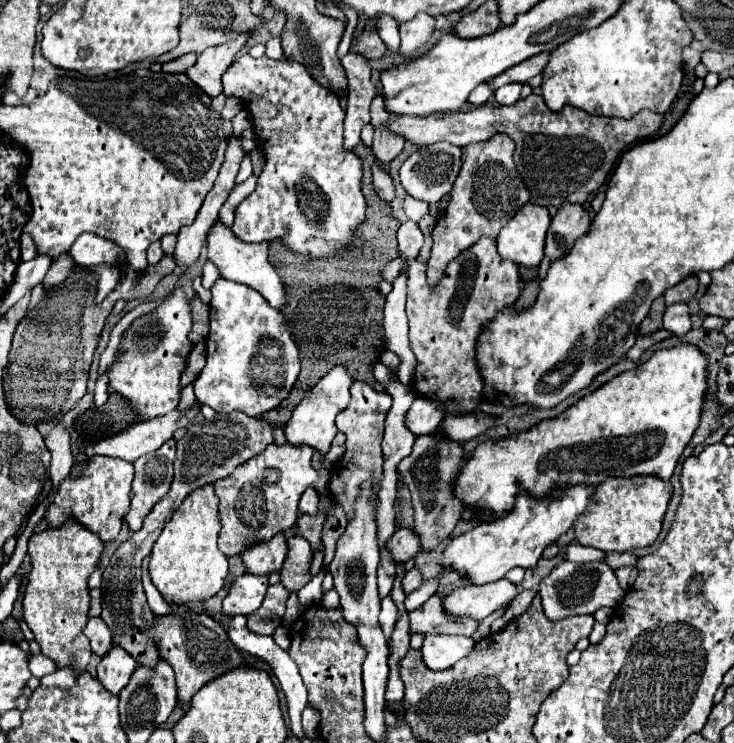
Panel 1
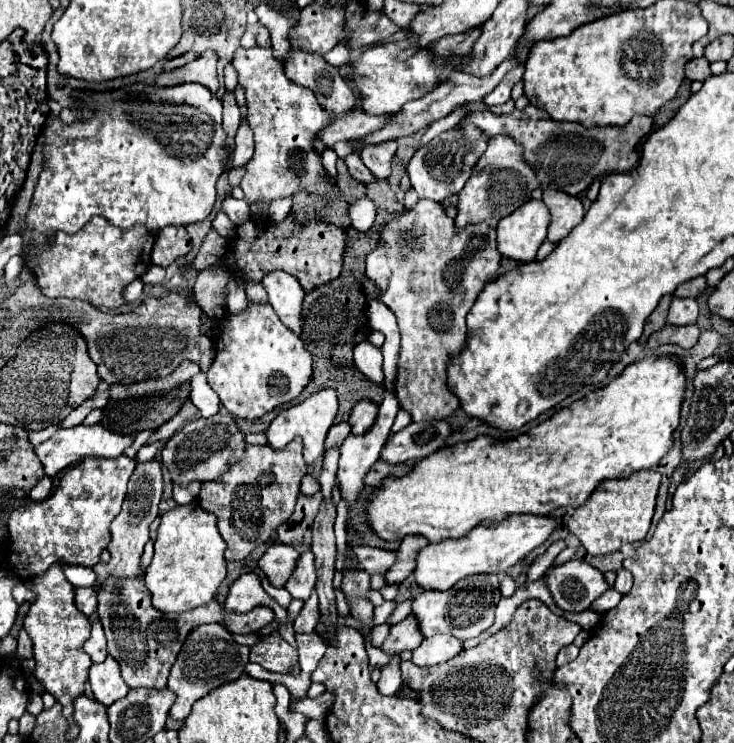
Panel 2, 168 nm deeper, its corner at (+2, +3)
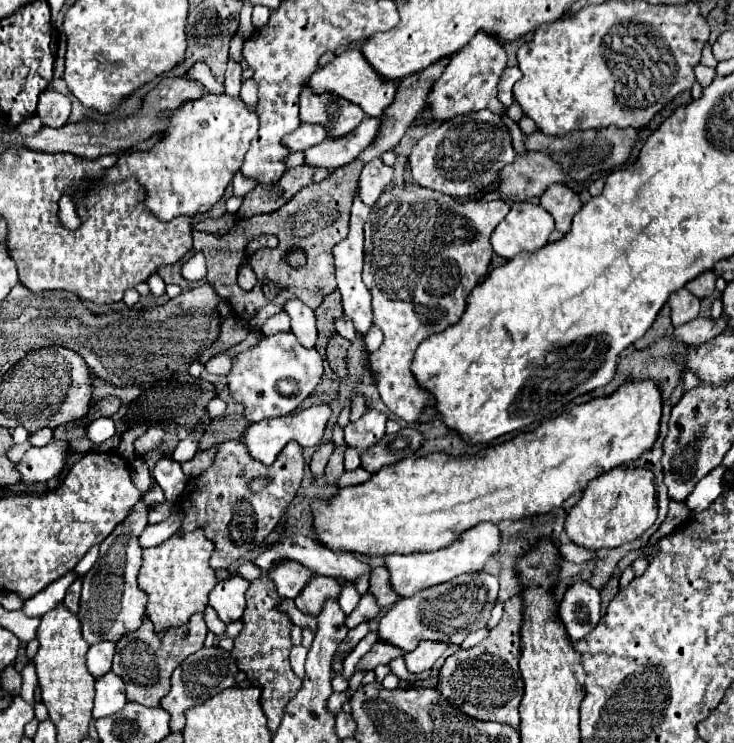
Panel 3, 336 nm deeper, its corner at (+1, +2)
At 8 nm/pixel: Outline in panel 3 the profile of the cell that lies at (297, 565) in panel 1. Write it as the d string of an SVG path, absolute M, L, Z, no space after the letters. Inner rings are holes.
M316 576L312 578L312 582L308 582L308 586L304 588L304 594L300 594L300 598L296 598L294 604L300 612L318 616L324 604L328 600L338 600L338 596L340 596L340 584L336 578Z

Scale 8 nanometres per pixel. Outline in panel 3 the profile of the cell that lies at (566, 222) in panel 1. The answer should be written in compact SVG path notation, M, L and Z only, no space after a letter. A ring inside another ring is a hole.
M552 184L542 196L540 206L548 210L556 220L556 230L566 234L572 226L574 214L580 210L582 202L574 190L570 190L566 184Z

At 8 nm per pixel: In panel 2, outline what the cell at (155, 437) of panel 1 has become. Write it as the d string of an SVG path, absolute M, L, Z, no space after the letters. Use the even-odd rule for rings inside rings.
M75 425L69 429L59 429L51 439L47 439L45 443L37 445L37 457L41 459L43 467L45 467L45 475L53 477L57 475L61 469L77 465L83 459L115 459L125 455L125 451L133 445L133 437L131 435L119 435L119 433L111 433L107 429L103 429L101 425Z

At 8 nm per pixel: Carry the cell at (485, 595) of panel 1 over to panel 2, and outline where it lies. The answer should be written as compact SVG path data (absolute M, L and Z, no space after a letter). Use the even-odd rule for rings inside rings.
M475 575L475 577L465 577L463 581L459 581L455 589L419 593L413 601L411 613L419 619L419 627L425 637L431 637L435 633L447 633L447 635L453 635L465 641L469 637L477 637L487 627L491 627L493 621L489 621L489 605L497 605L499 599L501 599L499 577L497 575Z

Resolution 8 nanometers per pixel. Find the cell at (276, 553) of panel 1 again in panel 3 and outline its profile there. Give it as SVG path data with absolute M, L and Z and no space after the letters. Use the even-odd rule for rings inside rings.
M284 562L284 566L276 570L276 574L268 574L268 576L276 582L280 596L296 598L304 590L304 586L314 578L314 572L310 568L296 566L294 562Z

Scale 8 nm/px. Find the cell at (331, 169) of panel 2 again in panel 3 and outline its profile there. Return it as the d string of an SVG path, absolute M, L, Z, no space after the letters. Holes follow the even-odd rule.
M356 194L354 204L352 204L352 216L350 216L350 232L346 236L346 240L342 240L340 244L336 244L332 248L332 256L336 262L336 280L338 280L338 290L342 294L342 306L344 306L344 314L348 314L354 320L354 326L358 332L366 334L368 328L372 326L372 310L370 310L370 302L372 296L368 294L368 288L362 282L362 264L364 264L364 220L368 216L370 208L360 204L360 198Z

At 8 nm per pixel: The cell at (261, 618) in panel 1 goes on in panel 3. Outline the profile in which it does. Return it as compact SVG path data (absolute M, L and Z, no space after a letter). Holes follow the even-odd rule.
M194 614L184 626L176 630L168 630L168 634L156 634L152 630L152 622L148 618L142 618L140 630L134 634L126 634L116 644L114 654L114 666L112 672L120 676L126 684L126 698L130 702L138 702L142 706L160 706L160 700L170 690L170 676L172 672L194 652L198 652L204 646L204 638L208 634L208 628L204 624L202 614Z

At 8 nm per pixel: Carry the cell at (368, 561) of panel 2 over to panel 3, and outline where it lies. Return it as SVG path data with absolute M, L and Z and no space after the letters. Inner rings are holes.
M290 536L290 538L282 538L280 542L276 542L274 546L270 546L268 550L264 550L256 560L252 560L262 572L268 572L268 570L272 570L278 562L286 562L286 560L292 560L292 562L298 562L298 564L302 564L302 566L306 566L306 568L310 568L310 570L314 570L316 574L320 574L320 576L332 576L332 578L338 578L338 576L344 576L346 580L354 580L354 578L358 578L360 574L364 574L364 572L370 572L370 568L366 566L366 564L362 564L362 562L358 562L352 554L336 554L336 552L332 552L332 550L328 550L326 546L320 546L318 542L314 542L312 538L308 538L308 536Z

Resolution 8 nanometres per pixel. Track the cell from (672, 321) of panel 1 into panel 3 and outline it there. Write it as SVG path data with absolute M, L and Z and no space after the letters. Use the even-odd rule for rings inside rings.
M686 288L676 290L668 298L668 304L672 308L672 324L674 326L682 326L684 322L694 320L700 310L700 300L694 294L690 294Z

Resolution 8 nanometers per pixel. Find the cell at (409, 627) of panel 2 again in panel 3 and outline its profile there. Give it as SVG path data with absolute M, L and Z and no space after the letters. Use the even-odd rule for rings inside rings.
M376 642L372 646L372 650L358 662L356 670L368 672L368 670L374 670L378 664L388 664L390 660L394 660L398 656L400 656L400 650L392 650L392 646L384 646L382 642Z

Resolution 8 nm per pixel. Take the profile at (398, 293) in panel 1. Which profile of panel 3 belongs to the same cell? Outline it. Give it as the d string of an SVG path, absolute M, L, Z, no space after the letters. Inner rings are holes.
M372 326L368 330L368 334L366 334L366 348L368 348L368 352L374 352L382 344L382 340L384 340L382 331L378 327Z

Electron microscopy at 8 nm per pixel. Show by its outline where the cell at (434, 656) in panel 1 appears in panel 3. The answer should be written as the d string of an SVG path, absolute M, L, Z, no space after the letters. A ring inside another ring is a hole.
M430 640L420 642L416 646L416 650L404 654L408 672L420 674L420 672L430 670L438 662L438 658L442 658L442 654L446 652L446 648L448 648L446 642L430 642Z

